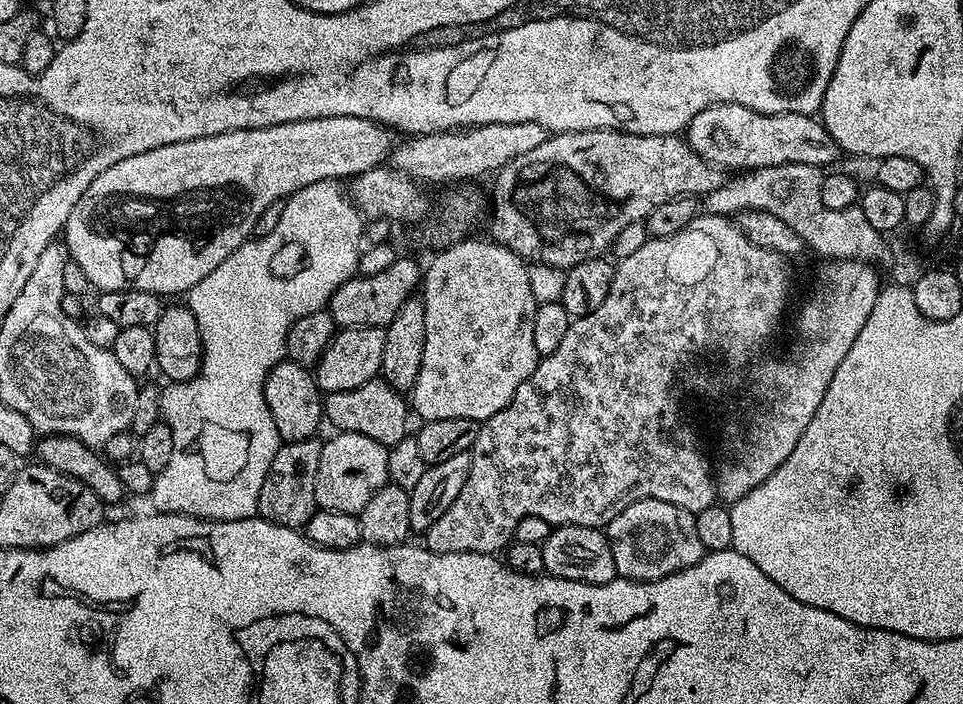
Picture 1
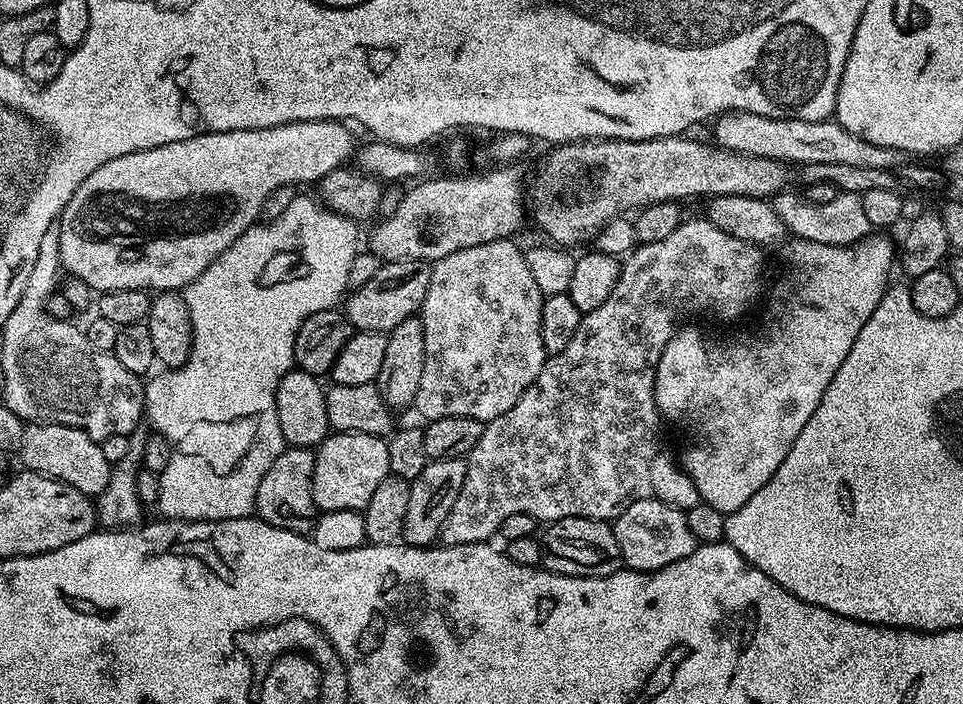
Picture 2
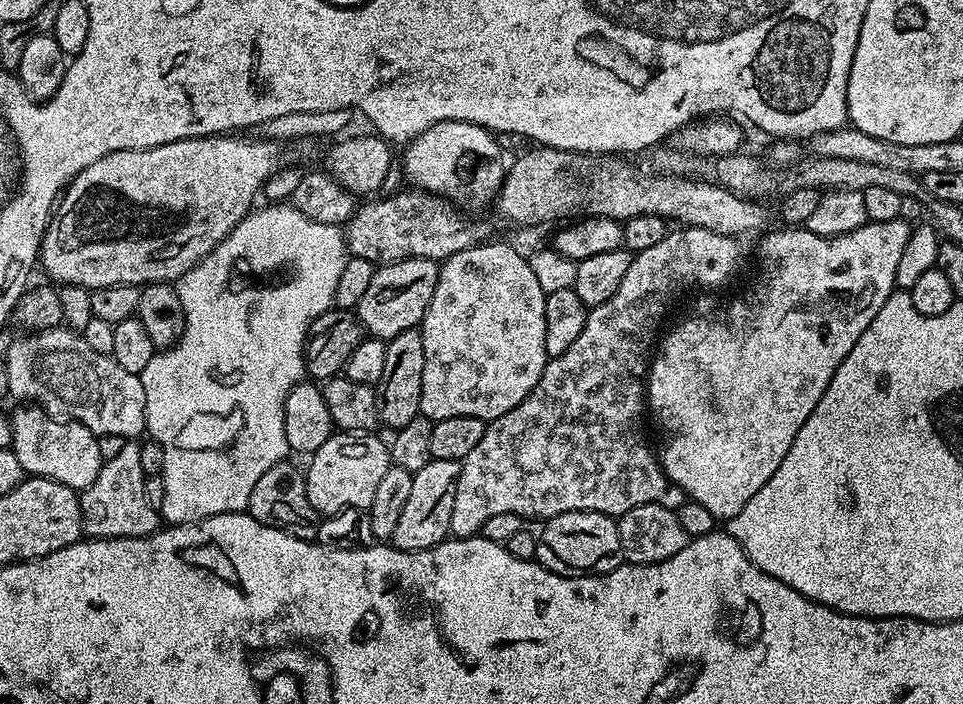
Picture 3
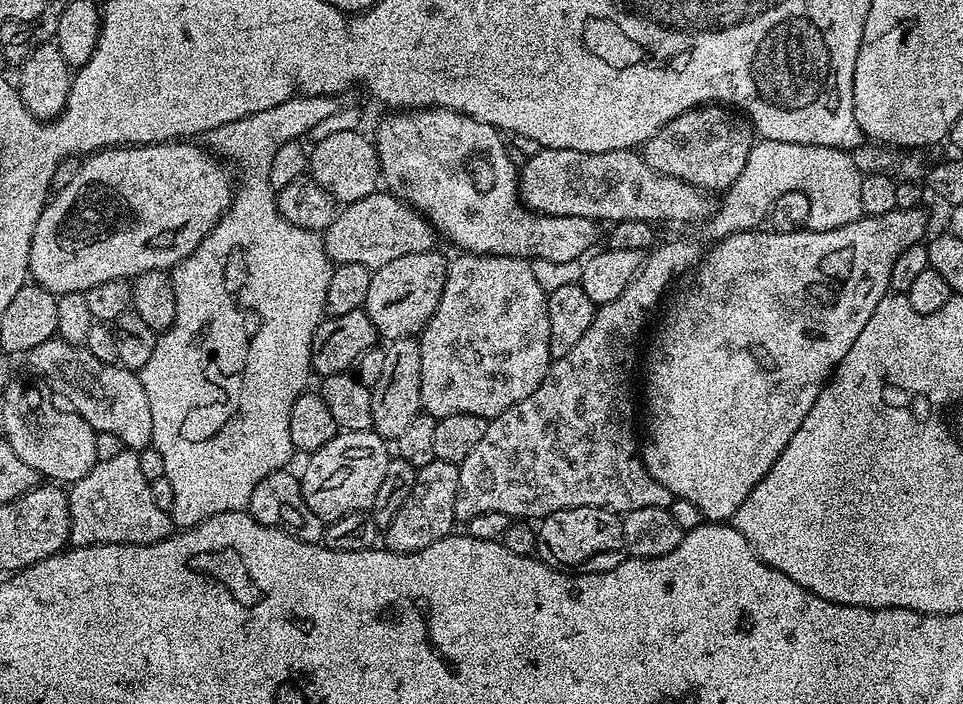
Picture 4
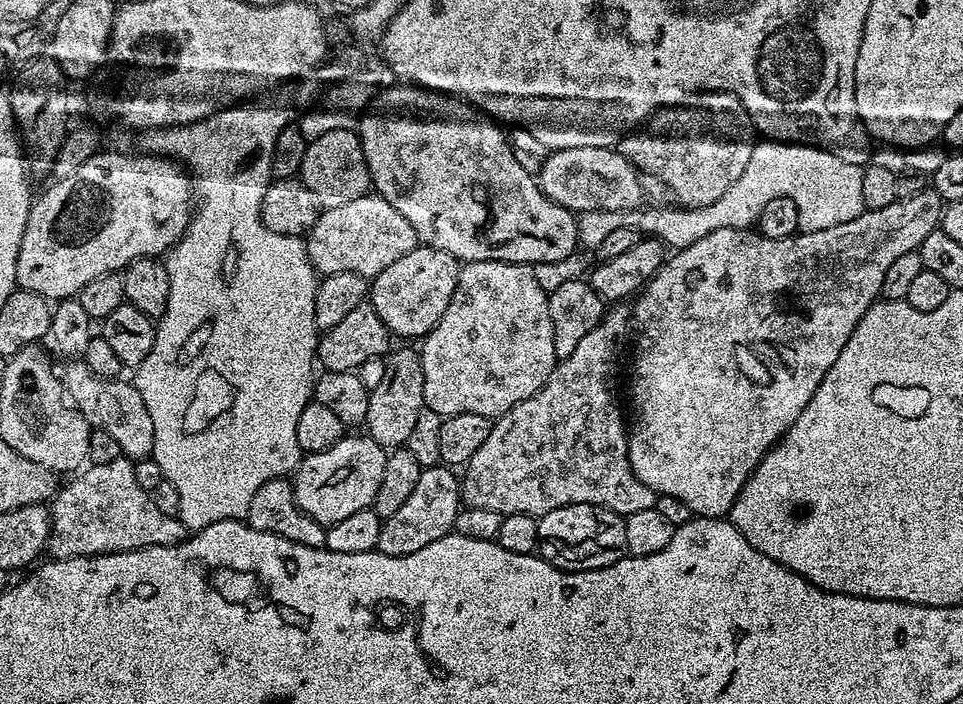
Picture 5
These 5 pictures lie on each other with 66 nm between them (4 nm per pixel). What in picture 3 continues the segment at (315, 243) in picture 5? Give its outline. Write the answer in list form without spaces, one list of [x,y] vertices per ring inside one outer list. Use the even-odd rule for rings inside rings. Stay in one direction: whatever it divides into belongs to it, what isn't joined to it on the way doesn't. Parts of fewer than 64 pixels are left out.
[[[423,190],[407,191],[400,192],[397,196],[388,196],[385,200],[372,198],[357,207],[356,213],[343,229],[344,239],[352,256],[366,258],[377,265],[392,264],[396,260],[408,260],[412,256],[442,262],[458,254],[458,250],[473,248],[475,244],[483,244],[489,239],[486,229],[471,224],[464,216],[459,216],[456,213],[459,212],[457,205],[445,200],[443,196]]]

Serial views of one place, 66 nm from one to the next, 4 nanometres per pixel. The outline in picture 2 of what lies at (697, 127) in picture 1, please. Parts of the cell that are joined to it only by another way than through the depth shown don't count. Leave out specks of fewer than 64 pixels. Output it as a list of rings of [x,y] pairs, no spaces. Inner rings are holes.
[[[726,112],[715,117],[715,124],[715,143],[724,151],[737,152],[743,156],[783,160],[789,166],[834,162],[841,166],[870,166],[870,170],[900,170],[910,160],[909,153],[894,150],[890,146],[874,146],[874,142],[866,142],[850,134],[832,118],[818,122],[802,122],[766,118],[749,112]]]

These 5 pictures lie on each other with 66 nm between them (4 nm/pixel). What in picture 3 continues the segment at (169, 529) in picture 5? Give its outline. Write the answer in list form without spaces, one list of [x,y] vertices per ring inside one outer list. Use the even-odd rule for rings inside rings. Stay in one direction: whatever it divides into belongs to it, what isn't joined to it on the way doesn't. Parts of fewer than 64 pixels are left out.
[[[125,442],[116,457],[104,461],[98,470],[98,478],[79,493],[84,532],[97,540],[113,540],[149,536],[157,531],[162,517],[157,508],[150,506],[150,498],[146,498],[145,479],[140,444]]]

